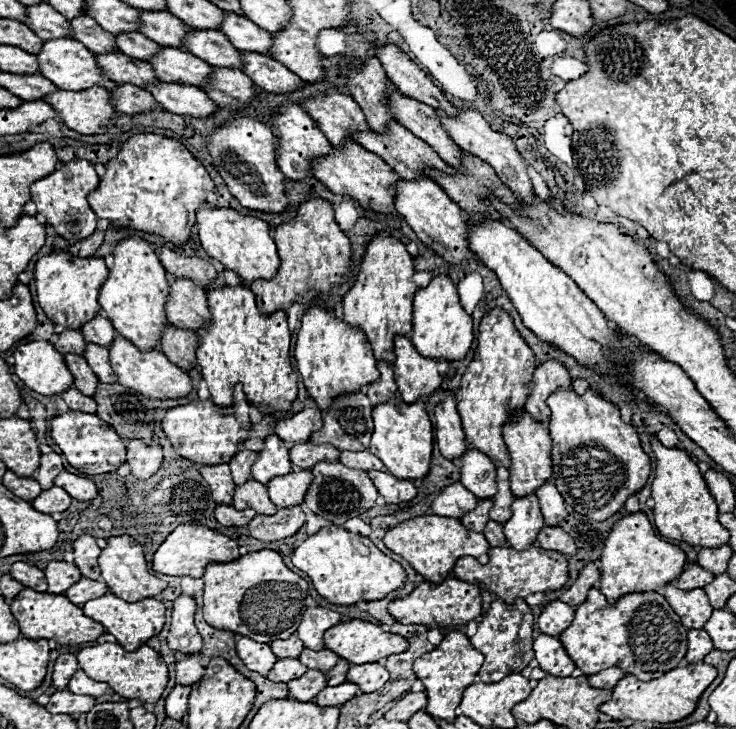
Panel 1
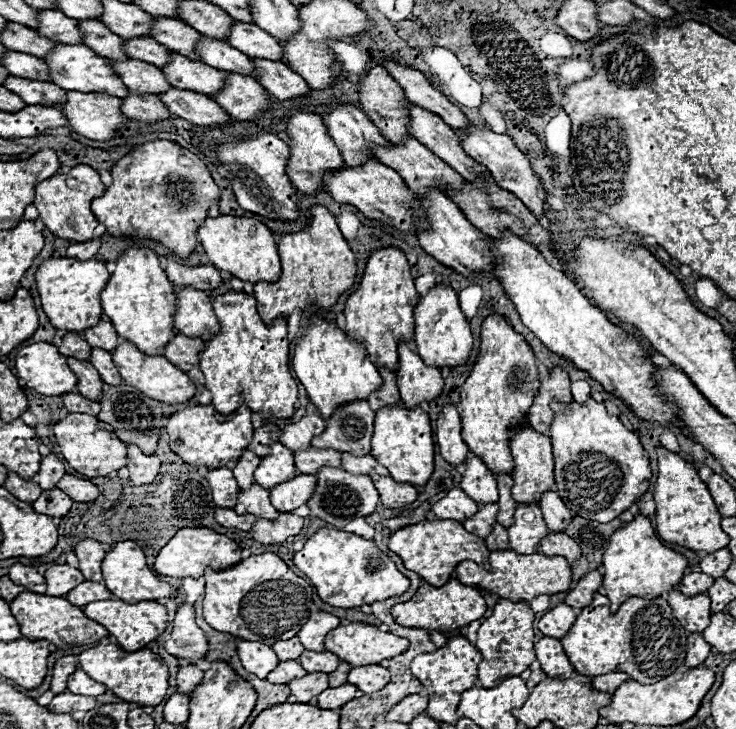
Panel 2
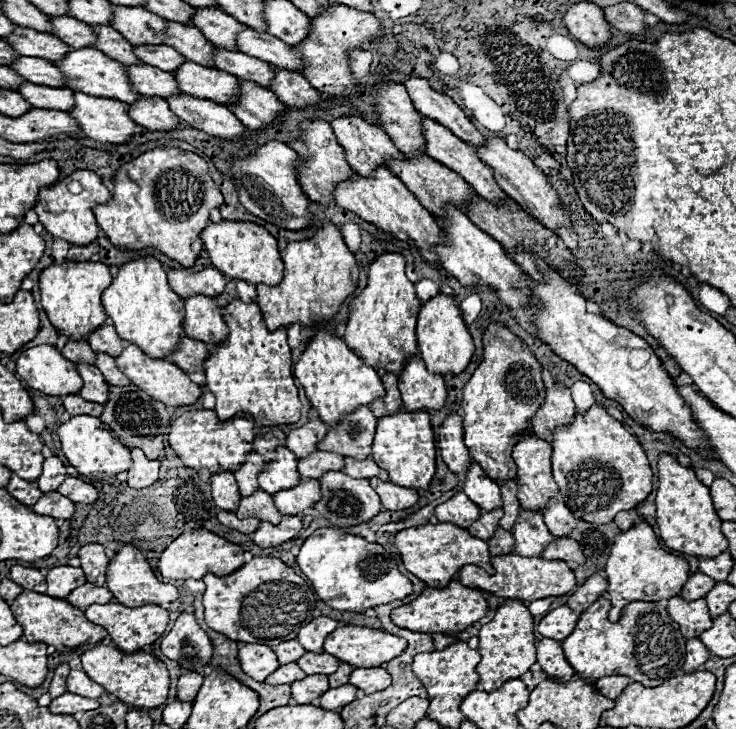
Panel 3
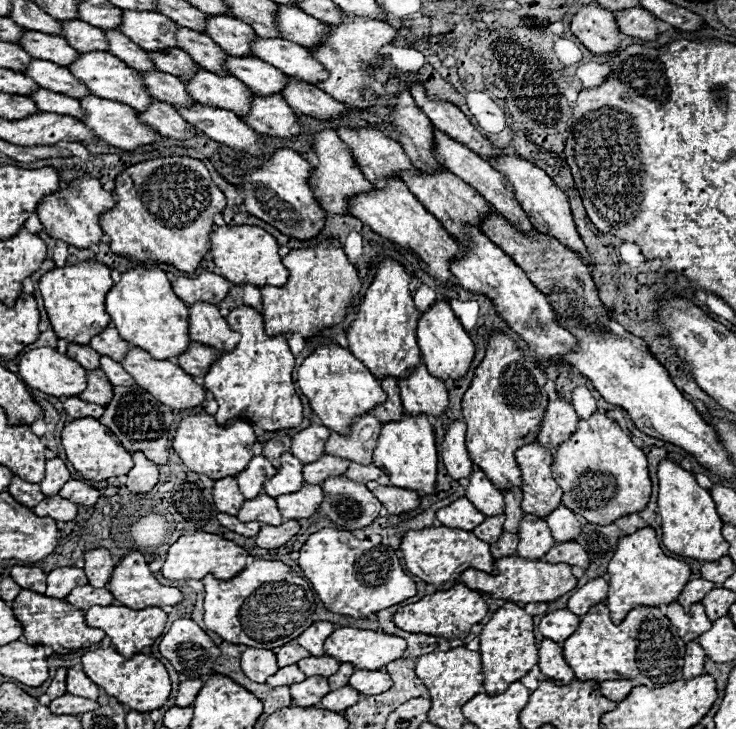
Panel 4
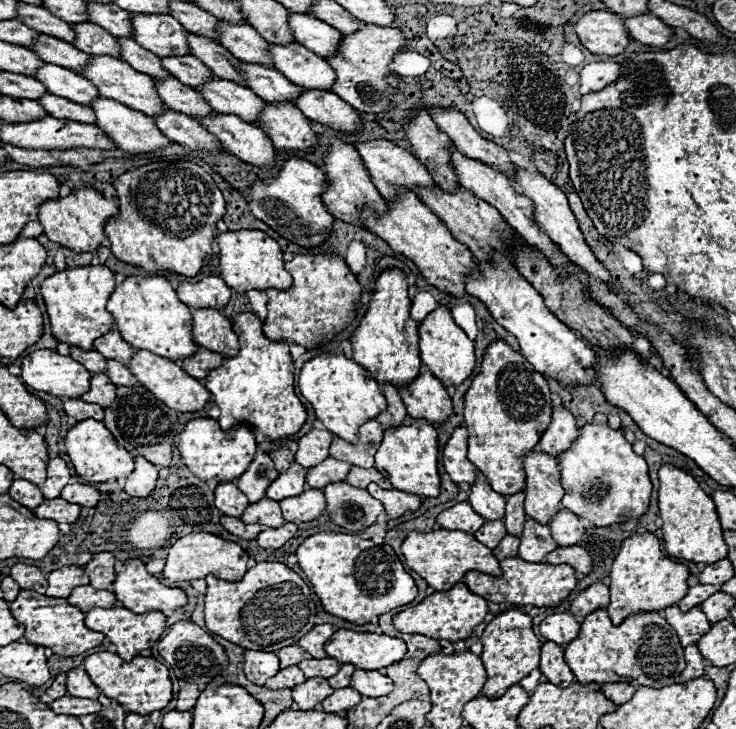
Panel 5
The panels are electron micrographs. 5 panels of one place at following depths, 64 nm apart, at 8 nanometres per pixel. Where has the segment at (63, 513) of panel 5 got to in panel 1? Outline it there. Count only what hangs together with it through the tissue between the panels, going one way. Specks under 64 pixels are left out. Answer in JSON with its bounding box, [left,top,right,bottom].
[32,486,72,514]

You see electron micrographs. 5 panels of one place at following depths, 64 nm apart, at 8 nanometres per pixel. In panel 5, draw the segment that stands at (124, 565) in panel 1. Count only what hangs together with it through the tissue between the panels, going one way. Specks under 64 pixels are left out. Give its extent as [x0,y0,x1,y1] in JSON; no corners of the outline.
[114,560,188,612]

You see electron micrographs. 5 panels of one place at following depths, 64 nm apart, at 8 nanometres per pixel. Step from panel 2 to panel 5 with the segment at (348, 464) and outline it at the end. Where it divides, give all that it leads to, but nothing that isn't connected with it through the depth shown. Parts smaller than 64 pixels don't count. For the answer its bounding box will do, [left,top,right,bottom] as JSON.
[346,466,392,488]

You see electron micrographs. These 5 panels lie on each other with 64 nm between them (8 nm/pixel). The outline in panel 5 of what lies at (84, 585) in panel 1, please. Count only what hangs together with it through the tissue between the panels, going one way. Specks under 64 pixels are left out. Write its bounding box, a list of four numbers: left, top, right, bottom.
[68,584,116,612]

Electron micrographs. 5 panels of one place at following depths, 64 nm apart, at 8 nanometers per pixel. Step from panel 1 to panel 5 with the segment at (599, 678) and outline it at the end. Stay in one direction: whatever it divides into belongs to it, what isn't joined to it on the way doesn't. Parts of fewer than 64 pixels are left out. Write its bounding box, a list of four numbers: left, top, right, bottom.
[602,682,636,704]

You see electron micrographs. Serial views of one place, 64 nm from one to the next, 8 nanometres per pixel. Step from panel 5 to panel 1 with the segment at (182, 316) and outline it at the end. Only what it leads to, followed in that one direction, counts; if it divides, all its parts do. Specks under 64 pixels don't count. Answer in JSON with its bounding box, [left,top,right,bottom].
[100,238,170,352]

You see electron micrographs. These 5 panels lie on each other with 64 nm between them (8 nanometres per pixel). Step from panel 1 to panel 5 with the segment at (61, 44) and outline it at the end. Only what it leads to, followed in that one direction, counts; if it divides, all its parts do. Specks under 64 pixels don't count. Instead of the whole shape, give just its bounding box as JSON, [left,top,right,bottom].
[82,56,168,116]

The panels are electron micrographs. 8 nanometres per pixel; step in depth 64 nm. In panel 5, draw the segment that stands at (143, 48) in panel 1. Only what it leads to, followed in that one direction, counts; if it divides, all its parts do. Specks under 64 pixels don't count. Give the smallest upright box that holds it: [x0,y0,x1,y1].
[162,56,214,88]

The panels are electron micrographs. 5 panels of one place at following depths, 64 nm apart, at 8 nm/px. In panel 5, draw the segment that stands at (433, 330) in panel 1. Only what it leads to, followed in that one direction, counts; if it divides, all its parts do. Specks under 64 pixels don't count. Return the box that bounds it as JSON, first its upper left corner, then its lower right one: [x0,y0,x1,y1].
[420,306,476,386]

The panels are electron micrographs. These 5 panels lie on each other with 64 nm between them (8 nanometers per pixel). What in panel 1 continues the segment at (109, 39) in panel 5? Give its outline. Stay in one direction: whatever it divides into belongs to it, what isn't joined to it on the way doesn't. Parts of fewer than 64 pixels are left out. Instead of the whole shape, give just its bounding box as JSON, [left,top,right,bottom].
[26,4,72,40]

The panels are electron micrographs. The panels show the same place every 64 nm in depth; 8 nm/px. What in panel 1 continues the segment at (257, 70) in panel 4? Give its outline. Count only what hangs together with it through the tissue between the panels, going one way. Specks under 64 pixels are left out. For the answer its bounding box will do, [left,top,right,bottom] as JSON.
[186,30,242,70]

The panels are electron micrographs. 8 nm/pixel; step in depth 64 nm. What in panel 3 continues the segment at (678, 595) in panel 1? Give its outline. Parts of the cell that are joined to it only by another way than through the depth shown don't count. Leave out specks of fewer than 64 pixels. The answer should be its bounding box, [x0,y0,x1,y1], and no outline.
[668,596,712,638]

